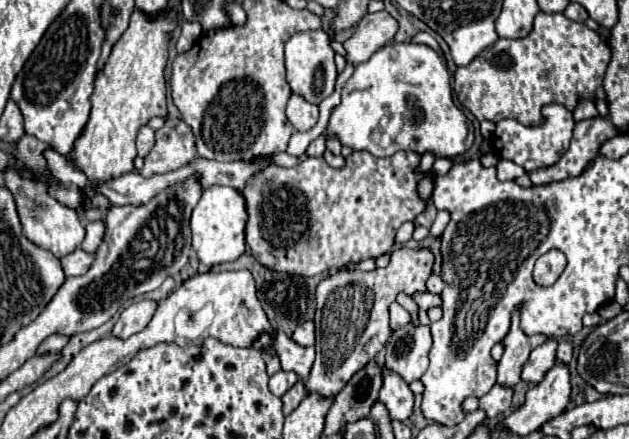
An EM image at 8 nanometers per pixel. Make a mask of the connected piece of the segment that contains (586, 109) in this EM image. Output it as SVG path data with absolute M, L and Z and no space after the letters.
M581 99L579 103L577 103L577 109L573 111L573 119L579 123L579 121L583 121L583 119L593 119L593 117L597 117L599 113L597 113L597 107L595 107L595 103L593 101L585 101L585 99Z

